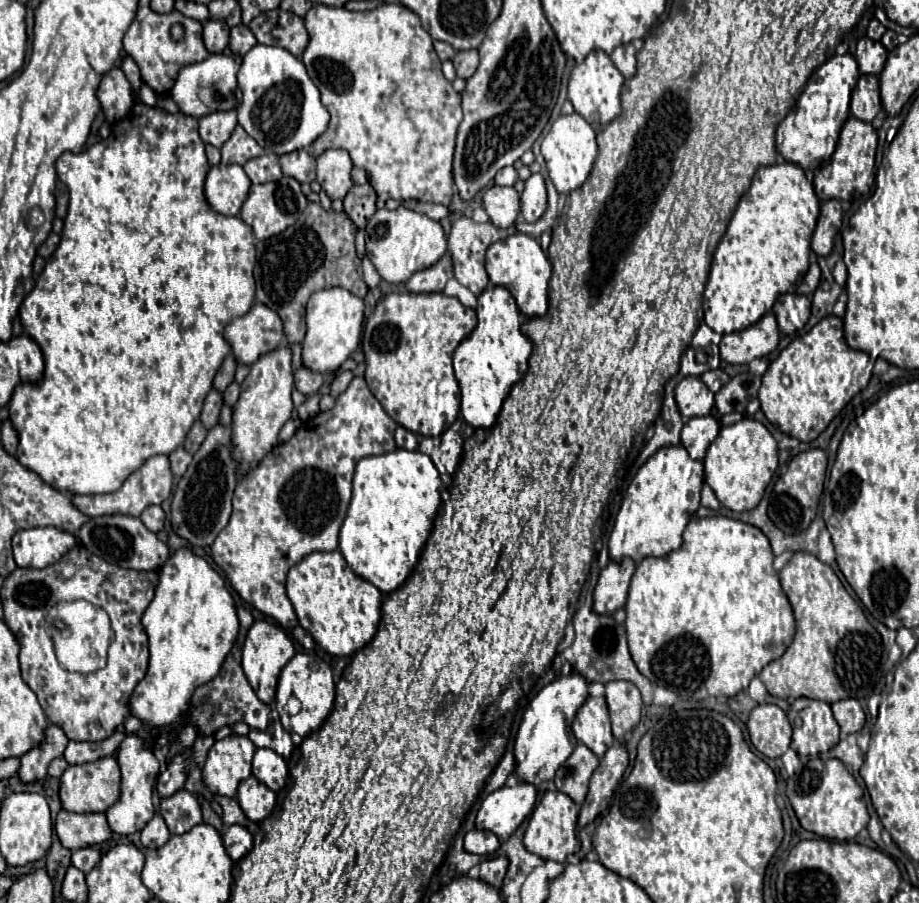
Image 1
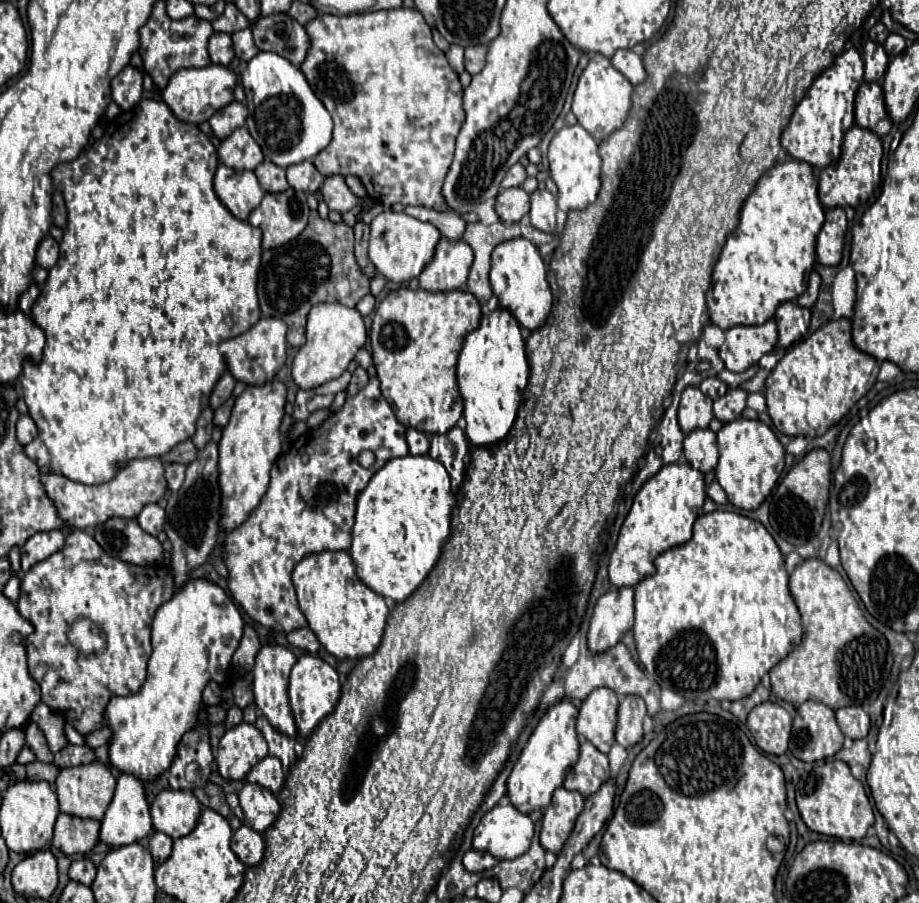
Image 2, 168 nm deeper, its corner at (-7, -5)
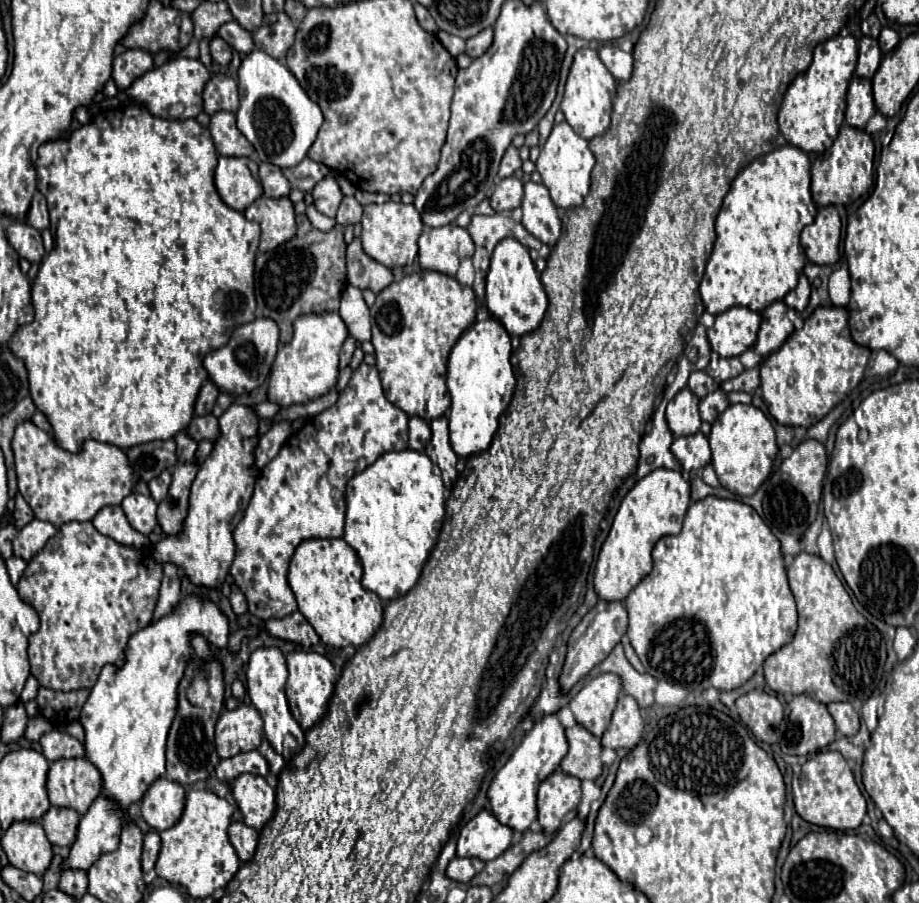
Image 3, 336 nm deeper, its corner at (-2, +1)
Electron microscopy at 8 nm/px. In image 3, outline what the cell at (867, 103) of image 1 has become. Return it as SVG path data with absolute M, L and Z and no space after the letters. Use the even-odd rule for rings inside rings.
M853 77L847 91L845 121L857 129L863 129L873 115L875 115L875 101L873 101L871 79Z

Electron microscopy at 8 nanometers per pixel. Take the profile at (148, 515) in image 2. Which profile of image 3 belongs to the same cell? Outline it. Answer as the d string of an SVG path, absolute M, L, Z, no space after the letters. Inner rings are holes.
M131 493L121 503L121 509L125 511L131 527L137 529L139 533L149 535L155 529L155 525L157 525L157 519L155 519L157 503L153 497L141 495L141 493Z

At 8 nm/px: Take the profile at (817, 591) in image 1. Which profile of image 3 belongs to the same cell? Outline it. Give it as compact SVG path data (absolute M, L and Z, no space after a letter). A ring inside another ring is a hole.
M799 553L793 563L787 567L789 587L797 601L799 611L799 627L791 643L775 651L767 657L763 663L767 685L781 695L809 695L821 703L833 703L833 701L851 701L851 703L863 703L871 697L875 687L879 685L883 677L883 665L887 659L887 651L881 649L881 633L879 629L869 623L853 605L849 593L845 591L843 583L835 575L833 567L825 563L819 555Z

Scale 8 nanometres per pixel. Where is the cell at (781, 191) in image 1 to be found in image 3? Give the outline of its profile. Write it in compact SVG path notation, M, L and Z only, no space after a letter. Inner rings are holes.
M785 145L755 159L739 173L739 177L735 177L731 191L723 201L723 209L715 221L717 239L713 253L707 261L707 271L699 286L699 293L707 313L719 315L737 305L761 313L767 305L771 305L773 301L783 301L783 297L791 289L795 289L807 259L799 243L799 235L803 227L811 225L817 213L817 207L811 199L809 183L811 183L809 157L805 151L793 145Z

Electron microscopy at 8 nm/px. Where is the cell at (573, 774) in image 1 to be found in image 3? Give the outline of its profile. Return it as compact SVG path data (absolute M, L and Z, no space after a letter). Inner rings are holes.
M583 725L565 729L565 733L569 741L569 753L561 761L563 773L573 775L581 781L597 779L603 771L603 763L599 759L603 747L599 739L595 739Z

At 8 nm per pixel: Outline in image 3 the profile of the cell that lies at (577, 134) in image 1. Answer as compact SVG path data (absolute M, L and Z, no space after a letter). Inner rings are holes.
M567 121L555 125L537 159L537 171L543 179L543 185L549 189L553 203L559 209L577 207L583 203L583 197L587 195L589 185L591 185L593 167L595 167L595 157L589 149L589 141L577 135Z

